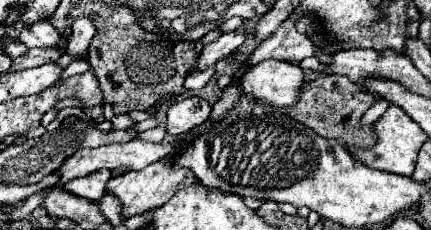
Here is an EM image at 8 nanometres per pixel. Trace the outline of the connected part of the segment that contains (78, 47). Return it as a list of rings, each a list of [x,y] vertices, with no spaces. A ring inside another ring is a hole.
[[[77,17],[73,23],[71,23],[71,39],[69,39],[69,51],[71,55],[77,55],[77,53],[87,53],[89,49],[89,43],[95,35],[95,25],[91,19],[87,17]]]

